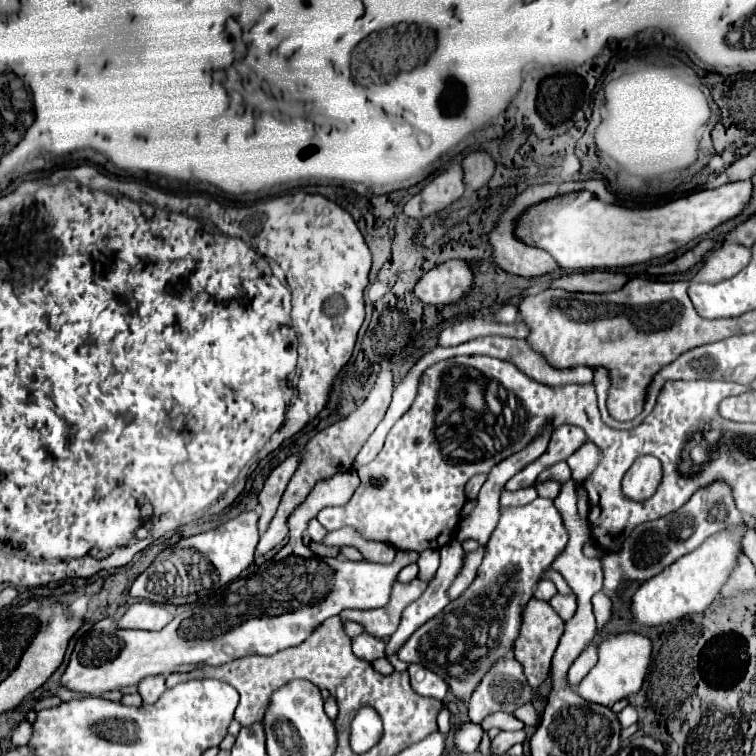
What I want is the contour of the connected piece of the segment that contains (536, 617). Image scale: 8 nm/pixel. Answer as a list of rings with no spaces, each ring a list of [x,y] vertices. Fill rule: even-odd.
[[[532,598],[532,600],[526,604],[522,618],[524,618],[524,620],[522,620],[522,628],[520,628],[516,644],[514,644],[514,656],[518,658],[518,662],[522,664],[530,686],[538,688],[538,686],[548,678],[550,660],[552,660],[552,654],[554,654],[554,650],[556,650],[564,632],[565,623],[564,620],[554,612],[554,608],[550,608],[548,602],[538,600],[538,598]]]

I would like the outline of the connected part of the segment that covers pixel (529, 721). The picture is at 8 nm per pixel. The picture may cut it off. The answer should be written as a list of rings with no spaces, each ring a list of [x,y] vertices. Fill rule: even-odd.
[[[528,702],[528,704],[524,704],[522,708],[518,708],[516,712],[514,712],[526,726],[538,726],[538,722],[540,722],[540,714],[536,712],[536,708]]]

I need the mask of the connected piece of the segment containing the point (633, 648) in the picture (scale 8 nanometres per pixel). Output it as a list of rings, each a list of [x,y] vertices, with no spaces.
[[[602,590],[598,594],[594,594],[592,606],[594,606],[596,628],[598,628],[596,634],[602,636],[602,640],[598,644],[598,662],[588,672],[588,676],[578,684],[576,692],[588,702],[612,706],[614,702],[628,698],[642,688],[646,672],[650,668],[650,656],[652,656],[650,638],[636,634],[636,632],[616,632],[616,634],[608,632],[608,624],[612,622],[612,600]]]

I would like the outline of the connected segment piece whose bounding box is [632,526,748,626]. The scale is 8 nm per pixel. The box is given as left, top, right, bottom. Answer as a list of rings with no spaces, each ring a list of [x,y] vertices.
[[[734,526],[730,530],[716,532],[714,536],[706,538],[704,544],[700,544],[694,552],[680,556],[674,564],[644,582],[632,598],[634,620],[640,624],[658,626],[672,620],[680,620],[686,614],[704,612],[720,594],[722,586],[728,582],[732,570],[736,568],[738,556],[742,554],[742,536],[746,528],[748,526]]]

